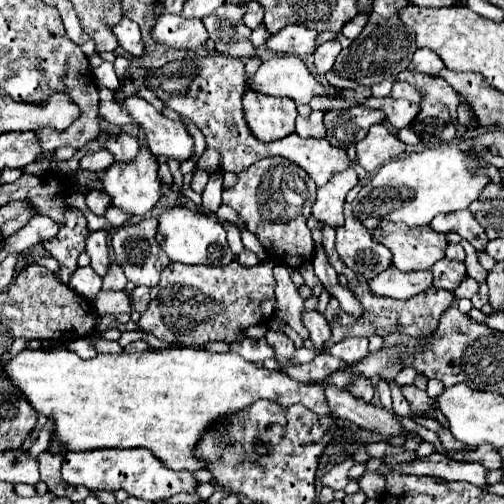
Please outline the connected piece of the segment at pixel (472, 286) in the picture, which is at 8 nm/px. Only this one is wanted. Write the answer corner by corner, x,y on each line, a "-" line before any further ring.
466,276
466,278
462,280
462,284
454,290
454,294
456,294
458,300
460,300
460,298
472,298
472,296
478,292
478,288
480,288
480,284
478,284
474,278

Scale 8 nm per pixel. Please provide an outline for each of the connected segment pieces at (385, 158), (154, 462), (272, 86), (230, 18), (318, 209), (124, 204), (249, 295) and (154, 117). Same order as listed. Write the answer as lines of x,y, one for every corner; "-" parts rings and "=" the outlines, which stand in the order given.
374,124
368,136
356,144
358,164
366,172
376,172
380,166
392,162
406,152
406,144
396,138
394,130
384,124
=
128,448
128,450
90,450
90,452
72,452
64,454
64,464
62,464
62,478
70,486
86,486
88,490
106,490
106,492
116,492
116,490
126,490
128,494
142,498
142,500
162,500
178,492
192,492
196,488
196,480
192,472
180,470
168,470
150,450
142,448
=
274,56
262,62
256,74
252,74
246,82
252,90
270,96
286,96
296,104
308,104
314,94
344,94
334,92
334,88
320,86
308,66
300,58
292,56
=
224,4
216,14
206,16
202,22
216,44
216,52
228,56
254,56
256,50
250,44
250,28
240,20
244,16
244,8
236,4
=
354,168
332,174
332,178
316,190
318,198
312,204
312,214
328,226
340,226
340,222
344,222
342,214
344,198
348,190
354,188
356,184
358,184
358,174
=
140,148
140,154
136,156
136,162
132,162
132,164
114,162
102,176
102,190
112,198
112,206
120,208
122,212
138,214
138,216
146,214
162,196
156,158
150,154
150,150
=
232,260
226,266
190,266
170,262
160,282
150,288
148,308
140,314
138,328
154,334
166,344
204,346
208,340
236,342
238,336
254,326
264,324
274,316
274,276
272,260
256,266
244,266
=
138,96
118,98
122,110
130,114
134,124
146,132
148,148
154,156
172,156
176,160
188,160
194,152
194,140
180,122
162,116
150,102

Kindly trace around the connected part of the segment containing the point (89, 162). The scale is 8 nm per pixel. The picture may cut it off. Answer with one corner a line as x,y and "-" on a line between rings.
108,150
90,152
80,160
80,168
90,170
90,172
104,172
106,166
110,164
112,164
112,154
108,154

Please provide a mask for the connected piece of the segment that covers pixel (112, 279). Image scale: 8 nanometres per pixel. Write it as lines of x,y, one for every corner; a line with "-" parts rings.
112,262
106,276
102,278
102,290
124,290
126,282
128,280
124,278
124,272
120,270
120,266
116,262

